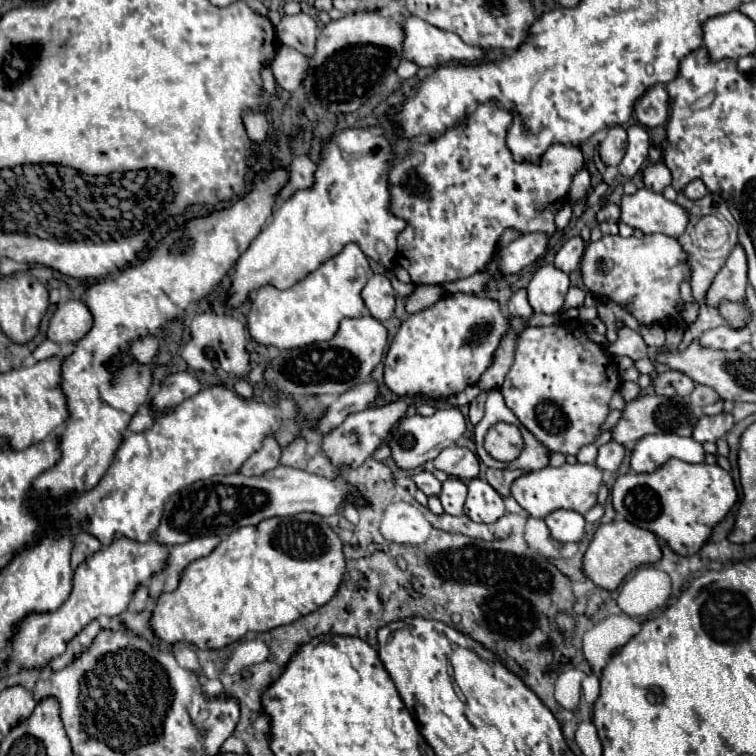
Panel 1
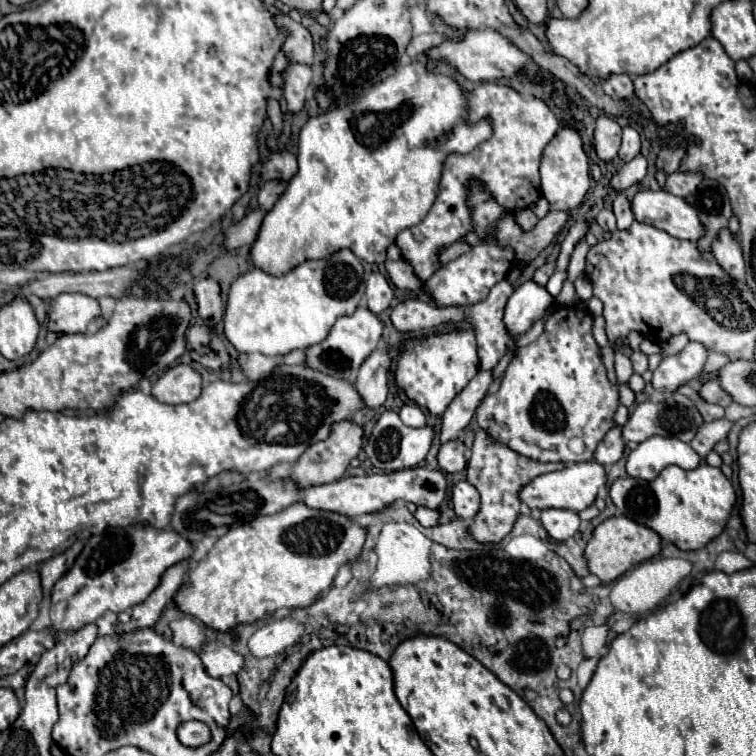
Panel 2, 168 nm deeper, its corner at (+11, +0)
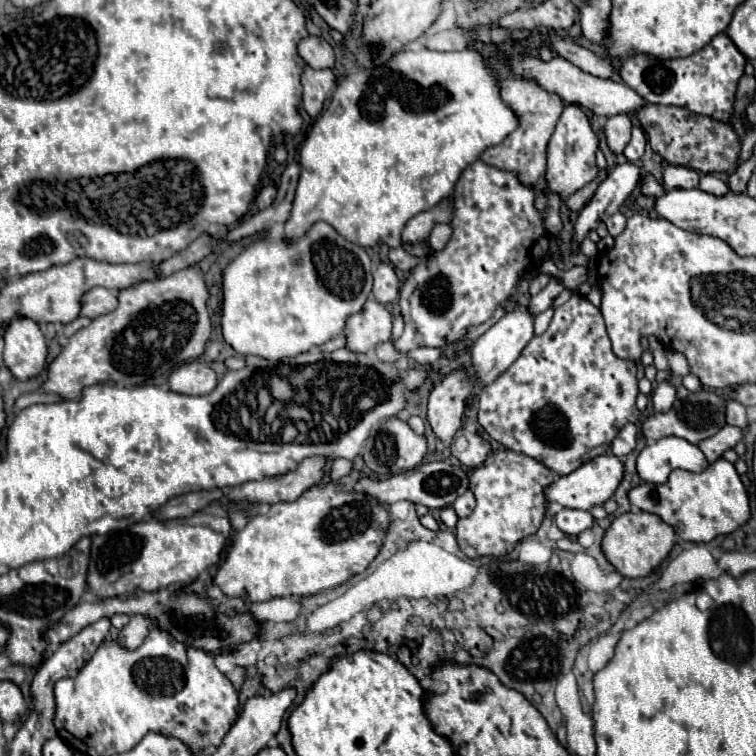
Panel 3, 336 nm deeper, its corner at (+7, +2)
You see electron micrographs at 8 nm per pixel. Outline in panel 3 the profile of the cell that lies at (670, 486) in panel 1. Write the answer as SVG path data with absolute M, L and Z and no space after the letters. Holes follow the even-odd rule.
M727 460L709 464L703 472L673 470L665 484L641 482L629 490L629 502L643 512L659 516L667 522L677 536L687 542L711 542L715 536L731 534L749 520L749 498L735 472L735 466Z

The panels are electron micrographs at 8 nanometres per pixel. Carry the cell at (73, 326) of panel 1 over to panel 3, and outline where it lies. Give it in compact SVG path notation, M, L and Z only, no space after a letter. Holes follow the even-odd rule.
M91 288L81 296L81 314L85 318L105 316L105 312L113 312L117 308L117 294L107 288Z

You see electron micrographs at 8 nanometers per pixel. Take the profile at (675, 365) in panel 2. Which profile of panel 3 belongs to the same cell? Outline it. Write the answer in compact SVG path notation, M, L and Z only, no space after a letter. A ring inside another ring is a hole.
M671 374L671 378L659 382L653 390L653 406L657 412L667 412L671 410L673 402L677 400L677 384L679 384L679 378Z

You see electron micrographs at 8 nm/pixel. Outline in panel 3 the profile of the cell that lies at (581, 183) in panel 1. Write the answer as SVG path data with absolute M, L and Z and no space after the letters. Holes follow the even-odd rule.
M577 104L565 106L557 128L547 144L547 190L561 196L561 200L567 200L573 192L589 184L597 178L599 170L595 164L595 152L599 150L599 140L591 130L591 124L585 116L585 112Z

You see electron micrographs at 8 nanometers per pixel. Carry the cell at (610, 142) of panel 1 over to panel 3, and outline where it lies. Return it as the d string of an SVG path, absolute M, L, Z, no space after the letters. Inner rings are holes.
M617 114L609 116L605 122L605 140L613 154L621 154L631 138L631 118L629 114Z

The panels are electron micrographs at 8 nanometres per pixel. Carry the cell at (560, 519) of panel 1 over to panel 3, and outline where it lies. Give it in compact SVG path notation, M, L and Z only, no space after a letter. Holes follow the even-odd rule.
M563 508L555 514L555 524L559 526L559 530L567 536L577 536L583 530L591 528L593 524L593 516L585 510L573 510L573 508Z

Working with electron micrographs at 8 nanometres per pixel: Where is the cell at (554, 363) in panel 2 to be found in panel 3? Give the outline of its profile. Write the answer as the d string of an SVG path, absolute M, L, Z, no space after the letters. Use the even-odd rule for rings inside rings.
M573 294L567 304L555 308L547 332L535 336L509 368L493 384L481 390L479 424L501 446L527 454L563 476L599 454L609 454L611 440L617 432L625 424L641 418L635 406L637 394L635 364L613 354L601 310L585 296Z

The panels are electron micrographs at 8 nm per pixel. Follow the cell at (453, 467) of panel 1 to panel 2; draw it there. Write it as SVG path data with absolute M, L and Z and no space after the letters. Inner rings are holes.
M451 440L439 448L437 460L439 468L445 472L463 472L467 468L465 444L461 440Z

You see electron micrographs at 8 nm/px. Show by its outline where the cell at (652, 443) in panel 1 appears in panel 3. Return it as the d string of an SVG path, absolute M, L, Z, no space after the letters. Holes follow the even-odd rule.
M667 436L647 444L637 458L637 472L643 482L663 484L671 470L683 468L689 472L701 472L709 466L705 456L695 444L677 436Z

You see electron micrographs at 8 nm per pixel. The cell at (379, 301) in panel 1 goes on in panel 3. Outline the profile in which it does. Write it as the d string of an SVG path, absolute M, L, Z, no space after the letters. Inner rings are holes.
M379 264L373 272L373 296L381 304L391 304L399 298L399 278L389 264Z

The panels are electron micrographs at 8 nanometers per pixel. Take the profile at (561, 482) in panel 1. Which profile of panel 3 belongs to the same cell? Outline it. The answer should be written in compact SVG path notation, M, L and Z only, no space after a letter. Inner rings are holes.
M603 454L603 456L589 460L589 464L583 464L581 468L577 468L577 472L571 472L569 476L559 476L553 484L549 484L545 488L545 496L549 502L559 502L565 508L589 510L589 508L609 500L613 496L613 492L617 490L621 478L623 478L621 460L613 454Z

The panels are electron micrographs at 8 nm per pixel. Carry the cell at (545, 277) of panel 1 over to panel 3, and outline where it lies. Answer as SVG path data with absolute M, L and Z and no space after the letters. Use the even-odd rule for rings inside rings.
M515 304L513 310L505 312L503 318L491 326L475 344L473 344L473 368L477 374L477 382L481 386L491 384L501 372L505 372L521 354L521 350L527 346L527 342L533 338L533 312L529 312L529 304Z

